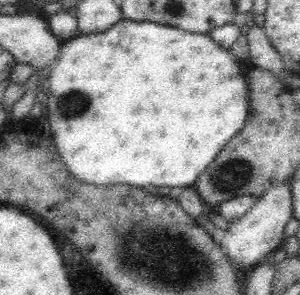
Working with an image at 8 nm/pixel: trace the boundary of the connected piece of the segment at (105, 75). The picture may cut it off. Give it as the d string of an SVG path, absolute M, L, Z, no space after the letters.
M122 19L109 29L100 33L77 34L72 39L63 40L56 61L49 68L47 100L43 107L43 115L49 119L50 129L56 152L60 160L76 179L98 187L116 185L132 185L132 187L186 187L207 169L216 159L216 155L224 149L224 145L244 127L248 115L249 93L244 80L244 70L238 66L236 57L230 50L221 48L206 33L187 33L178 27L169 27L151 23L151 21L132 21Z

